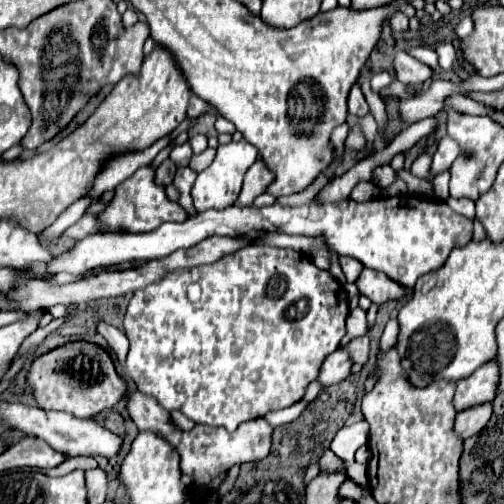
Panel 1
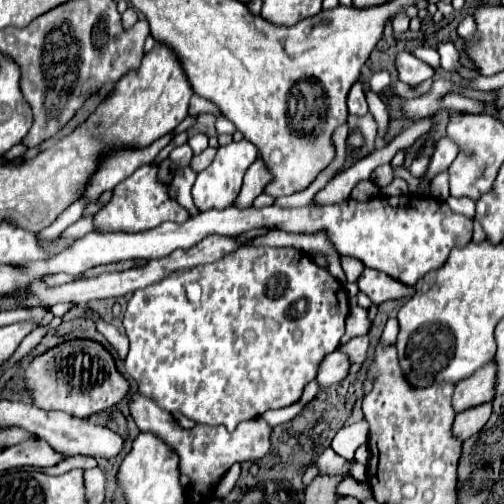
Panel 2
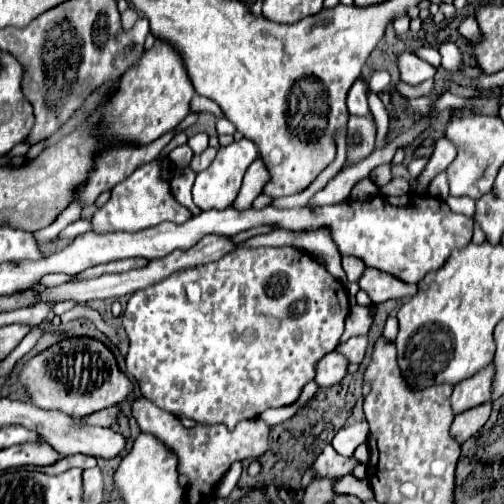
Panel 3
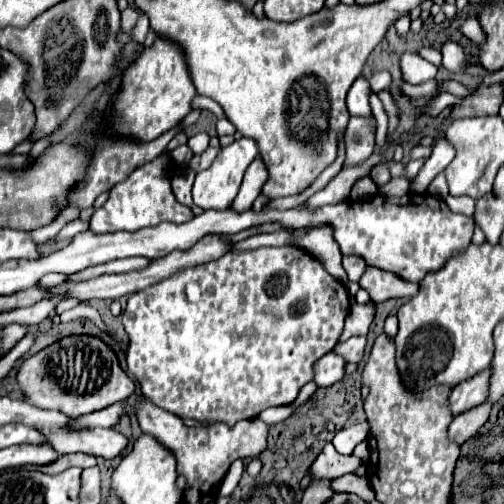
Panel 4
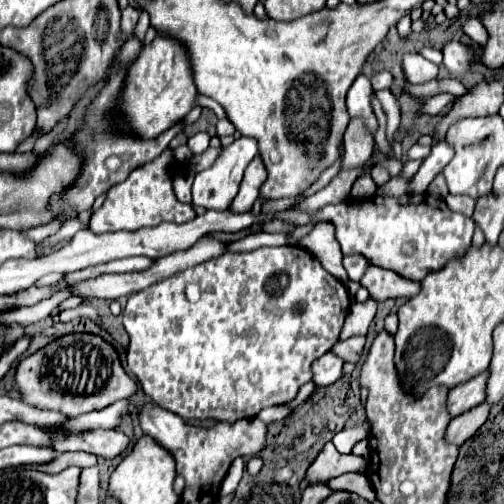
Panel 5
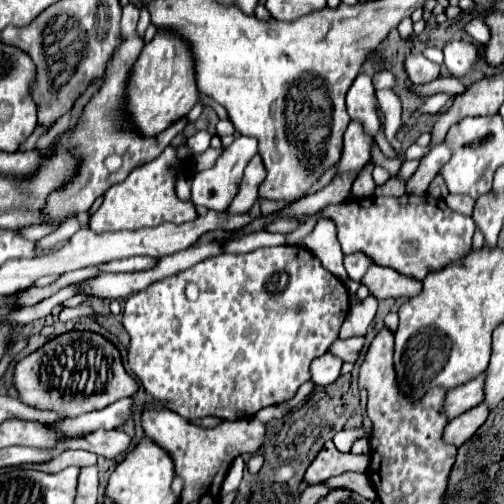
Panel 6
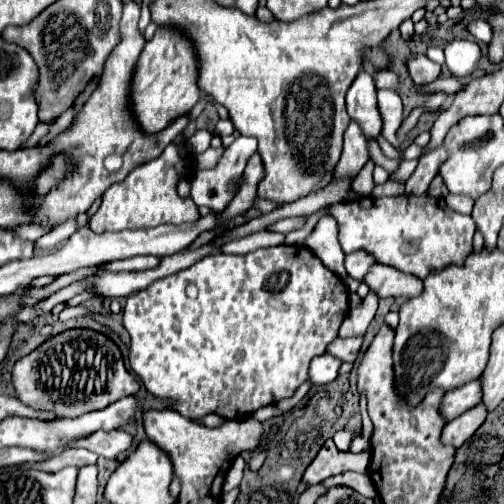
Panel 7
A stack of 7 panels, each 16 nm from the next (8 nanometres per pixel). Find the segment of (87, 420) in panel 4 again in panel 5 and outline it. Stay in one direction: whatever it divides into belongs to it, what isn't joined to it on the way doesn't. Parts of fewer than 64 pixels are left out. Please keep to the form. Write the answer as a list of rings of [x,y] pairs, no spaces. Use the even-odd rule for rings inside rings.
[[[120,400],[104,410],[78,416],[72,420],[72,424],[76,424],[76,428],[114,428],[120,424],[122,416],[126,416],[126,404],[128,400]]]

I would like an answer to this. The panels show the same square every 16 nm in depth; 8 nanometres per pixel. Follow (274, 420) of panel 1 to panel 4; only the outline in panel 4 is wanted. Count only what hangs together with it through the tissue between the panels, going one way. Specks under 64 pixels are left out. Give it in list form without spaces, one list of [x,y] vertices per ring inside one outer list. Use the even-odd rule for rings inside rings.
[[[280,406],[280,408],[268,408],[268,410],[264,410],[258,418],[260,420],[264,420],[266,424],[278,424],[278,422],[282,422],[282,420],[286,420],[288,416],[292,416],[294,412],[296,412],[296,408],[298,406]]]

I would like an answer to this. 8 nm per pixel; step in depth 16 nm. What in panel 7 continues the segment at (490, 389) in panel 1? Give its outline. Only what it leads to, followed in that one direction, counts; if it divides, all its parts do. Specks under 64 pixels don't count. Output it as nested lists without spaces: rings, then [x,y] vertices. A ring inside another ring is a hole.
[[[476,378],[460,388],[448,390],[444,400],[442,400],[442,414],[446,420],[454,420],[462,412],[470,410],[472,406],[480,404],[482,400],[482,378]]]

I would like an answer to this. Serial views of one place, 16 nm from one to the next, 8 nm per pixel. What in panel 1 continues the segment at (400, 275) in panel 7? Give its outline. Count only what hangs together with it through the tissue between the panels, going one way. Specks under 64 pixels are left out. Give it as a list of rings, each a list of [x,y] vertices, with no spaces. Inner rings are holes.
[[[364,268],[356,280],[356,286],[360,290],[360,294],[368,296],[374,304],[384,304],[388,300],[396,300],[406,296],[408,292],[412,294],[412,290],[400,288],[400,284],[396,284],[394,280],[388,280],[388,276],[384,276],[382,272],[372,272],[368,268]]]

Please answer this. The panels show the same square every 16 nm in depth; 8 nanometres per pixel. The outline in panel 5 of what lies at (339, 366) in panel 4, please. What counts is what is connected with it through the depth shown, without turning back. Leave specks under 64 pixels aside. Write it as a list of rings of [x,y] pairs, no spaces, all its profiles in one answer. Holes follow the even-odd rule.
[[[328,352],[320,360],[316,360],[316,364],[312,364],[312,368],[314,368],[312,380],[316,382],[316,386],[330,386],[342,378],[342,366],[344,366],[344,360],[340,356]]]

